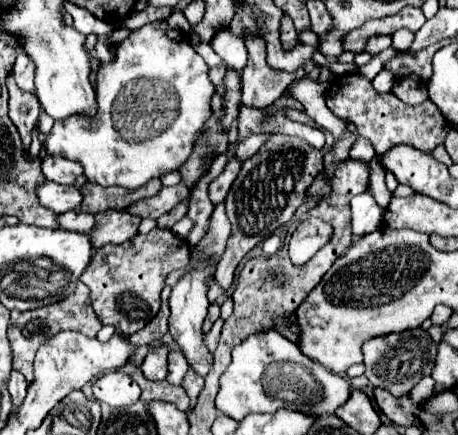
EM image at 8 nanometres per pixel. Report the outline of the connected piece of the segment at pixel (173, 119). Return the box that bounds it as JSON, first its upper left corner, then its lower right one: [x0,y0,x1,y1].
[43,22,215,190]

